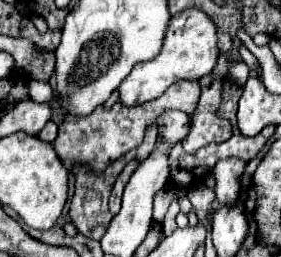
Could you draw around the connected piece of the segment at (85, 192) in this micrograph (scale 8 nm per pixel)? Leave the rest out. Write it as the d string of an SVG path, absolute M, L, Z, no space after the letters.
M153 124L153 126L147 128L143 146L139 146L137 150L131 150L127 156L123 156L123 158L119 158L117 162L109 164L107 170L105 170L101 176L91 174L91 172L89 172L87 168L83 168L83 166L79 166L79 168L73 170L77 182L75 182L75 194L73 194L73 198L71 198L71 212L69 212L69 214L71 214L71 222L75 222L75 226L77 226L77 230L79 230L81 234L85 234L85 236L91 238L91 240L101 240L101 236L105 234L105 228L109 226L109 222L111 222L111 218L113 218L113 214L111 214L109 208L107 208L107 200L109 200L111 188L113 188L113 184L115 184L115 178L121 174L121 170L127 166L127 162L131 162L131 160L141 160L141 162L143 162L143 160L153 152L155 140L157 140L157 126Z

